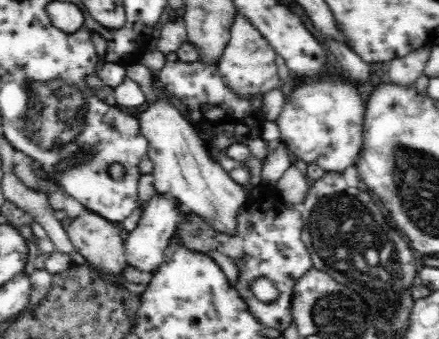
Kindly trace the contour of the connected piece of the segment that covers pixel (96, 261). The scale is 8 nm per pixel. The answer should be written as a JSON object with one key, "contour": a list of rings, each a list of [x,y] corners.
{"contour":[[[84,211],[67,228],[67,235],[74,249],[84,256],[88,265],[98,271],[98,274],[124,275],[123,271],[128,267],[124,239],[120,237],[120,229],[116,229],[110,221],[107,221],[101,215],[93,213],[93,211]]]}

